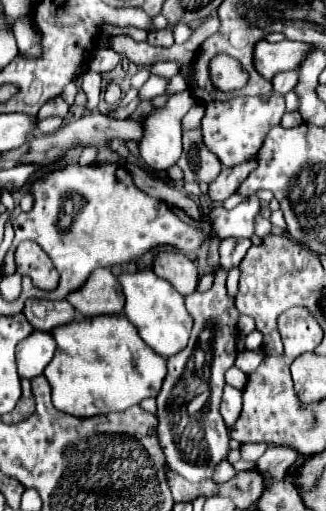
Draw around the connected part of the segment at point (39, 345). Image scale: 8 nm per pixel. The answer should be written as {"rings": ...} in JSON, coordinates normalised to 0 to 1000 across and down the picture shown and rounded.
{"rings":[[[104,648],[49,679],[55,730],[74,742],[104,742],[135,730],[141,714],[160,706],[172,691],[172,667],[160,652]]]}

